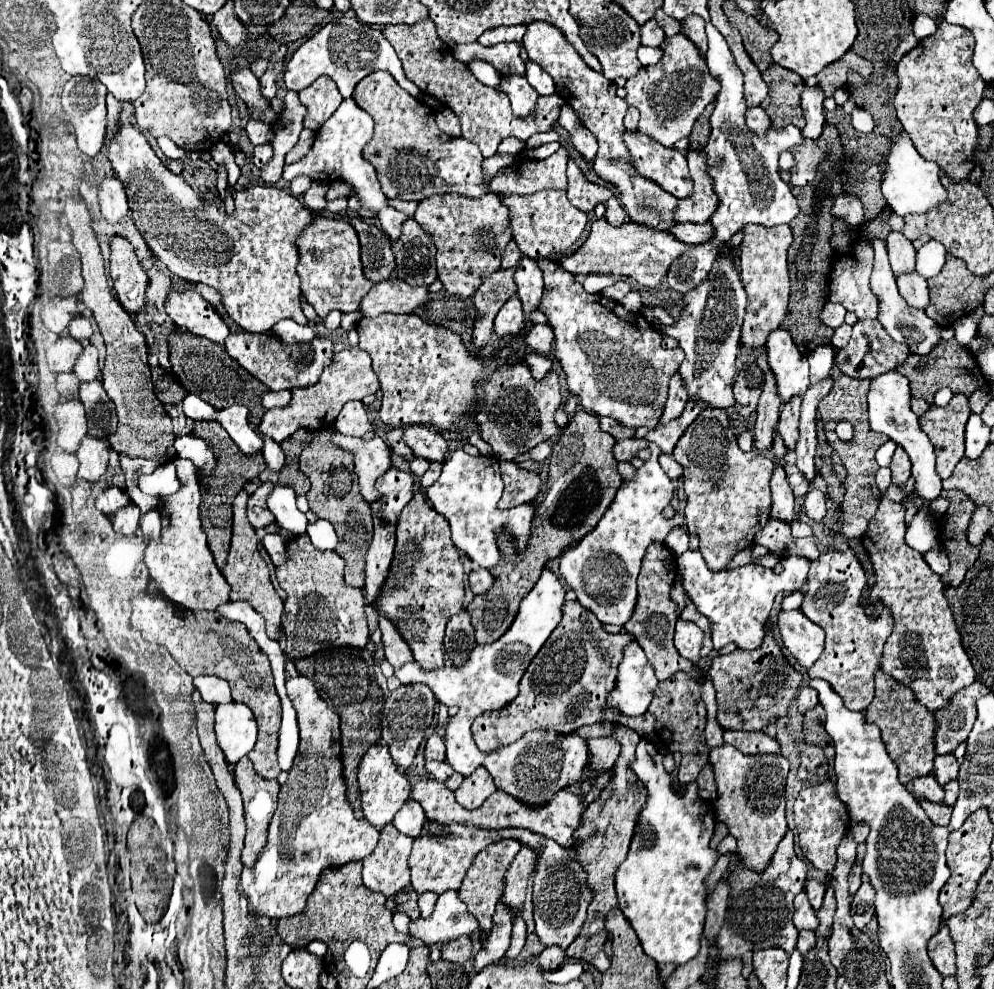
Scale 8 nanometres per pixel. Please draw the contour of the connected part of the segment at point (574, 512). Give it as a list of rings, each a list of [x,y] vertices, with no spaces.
[[[577,411],[571,417],[569,425],[563,429],[563,435],[559,437],[559,441],[555,443],[555,447],[551,451],[547,491],[543,493],[541,501],[535,503],[535,519],[531,523],[531,541],[527,543],[525,553],[517,551],[511,535],[507,535],[505,531],[499,531],[497,543],[499,543],[499,551],[503,551],[503,559],[499,561],[499,565],[491,567],[491,575],[493,575],[495,583],[491,585],[491,589],[487,589],[483,595],[477,595],[465,607],[465,611],[471,615],[471,625],[475,627],[477,643],[493,643],[493,641],[497,641],[511,627],[511,623],[513,623],[513,619],[515,619],[515,615],[519,611],[521,599],[539,581],[539,575],[541,575],[545,563],[549,559],[561,557],[569,547],[579,543],[587,533],[591,533],[595,529],[599,519],[605,515],[605,511],[613,503],[615,491],[621,485],[621,475],[617,473],[617,461],[613,459],[613,453],[611,453],[613,445],[615,445],[615,439],[609,433],[603,433],[599,429],[599,421],[597,421],[595,415],[591,415],[587,411]]]

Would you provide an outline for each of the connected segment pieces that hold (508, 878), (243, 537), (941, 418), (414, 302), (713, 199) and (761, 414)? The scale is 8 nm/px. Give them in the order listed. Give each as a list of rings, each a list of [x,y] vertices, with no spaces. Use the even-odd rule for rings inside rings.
[[[523,847],[515,859],[511,861],[511,867],[507,869],[505,875],[505,887],[503,887],[503,895],[501,901],[505,905],[509,905],[511,913],[517,917],[523,913],[523,901],[525,901],[525,887],[527,887],[527,879],[533,875],[535,869],[535,859],[537,853],[531,847]]]
[[[241,491],[233,501],[233,539],[231,539],[227,563],[221,573],[225,581],[231,585],[231,601],[241,601],[241,599],[249,601],[251,607],[263,615],[267,623],[267,635],[271,635],[271,639],[277,639],[277,629],[281,627],[281,615],[283,615],[283,601],[279,599],[279,595],[275,593],[271,585],[267,563],[263,561],[259,553],[259,539],[255,535],[255,529],[247,521],[247,515],[245,515],[247,499],[249,495]]]
[[[955,393],[945,407],[931,405],[927,413],[919,417],[921,429],[927,433],[937,455],[937,473],[941,481],[949,479],[955,465],[963,457],[965,423],[969,419],[969,399]]]
[[[391,277],[385,283],[371,287],[371,291],[363,297],[363,301],[359,305],[359,313],[361,313],[361,317],[377,317],[381,313],[395,313],[395,315],[411,313],[413,309],[417,309],[425,301],[427,301],[427,287],[411,287],[405,281]]]
[[[689,151],[687,161],[691,167],[691,179],[693,179],[693,193],[677,201],[675,209],[675,221],[683,223],[707,223],[711,213],[717,207],[717,195],[711,191],[711,179],[707,177],[707,165],[703,151]]]
[[[757,349],[757,361],[759,369],[765,373],[765,387],[761,393],[761,401],[757,407],[757,421],[755,421],[755,449],[767,451],[773,447],[775,431],[777,431],[777,421],[781,413],[781,399],[775,395],[775,379],[773,373],[767,365],[765,349]]]

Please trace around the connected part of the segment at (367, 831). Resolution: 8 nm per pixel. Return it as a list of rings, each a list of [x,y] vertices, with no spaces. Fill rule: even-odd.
[[[303,675],[287,679],[287,697],[297,711],[299,755],[287,783],[279,791],[279,803],[267,831],[267,845],[261,849],[257,863],[243,867],[241,873],[241,887],[251,905],[271,919],[299,915],[321,871],[365,859],[379,841],[379,831],[369,821],[355,819],[347,799],[337,713],[329,709],[311,679]]]

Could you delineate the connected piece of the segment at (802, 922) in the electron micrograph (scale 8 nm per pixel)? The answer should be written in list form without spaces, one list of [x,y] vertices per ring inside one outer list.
[[[803,891],[803,893],[799,893],[799,895],[795,897],[793,923],[795,923],[795,927],[797,927],[797,929],[811,929],[811,931],[815,931],[815,929],[817,929],[817,925],[819,925],[819,919],[817,919],[817,915],[815,915],[813,907],[809,905],[809,899],[807,899],[805,891]]]

